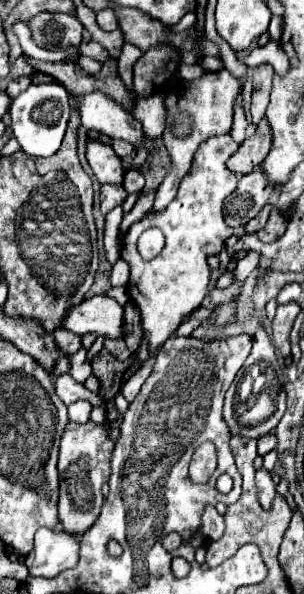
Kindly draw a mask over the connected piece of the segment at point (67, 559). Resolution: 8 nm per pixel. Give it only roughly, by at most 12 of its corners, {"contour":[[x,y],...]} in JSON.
{"contour":[[38,529],[30,575],[76,567],[76,533]]}

